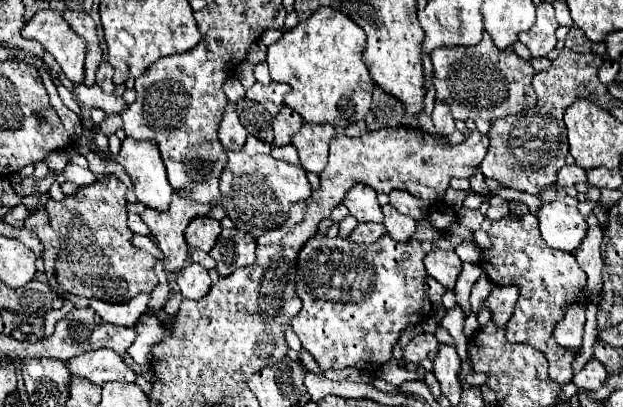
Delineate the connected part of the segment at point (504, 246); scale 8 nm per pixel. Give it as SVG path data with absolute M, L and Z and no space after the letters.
M524 214L524 216L504 216L496 222L492 222L492 228L488 232L492 246L482 250L480 256L480 266L488 274L488 278L496 286L506 286L514 284L520 288L520 296L514 313L508 324L506 324L506 338L508 342L526 342L536 350L542 350L548 356L550 362L550 378L556 380L558 384L568 384L572 380L572 352L564 352L552 340L552 330L554 324L562 318L564 306L574 302L578 294L584 290L586 284L586 274L578 266L576 258L570 252L550 248L544 244L536 216L534 214Z

